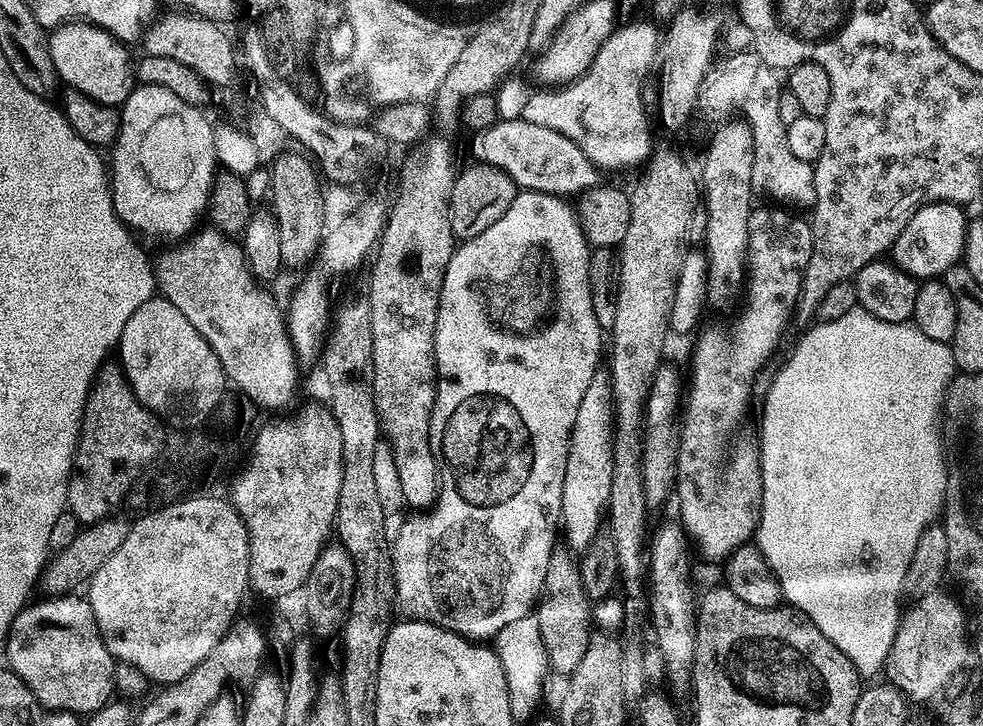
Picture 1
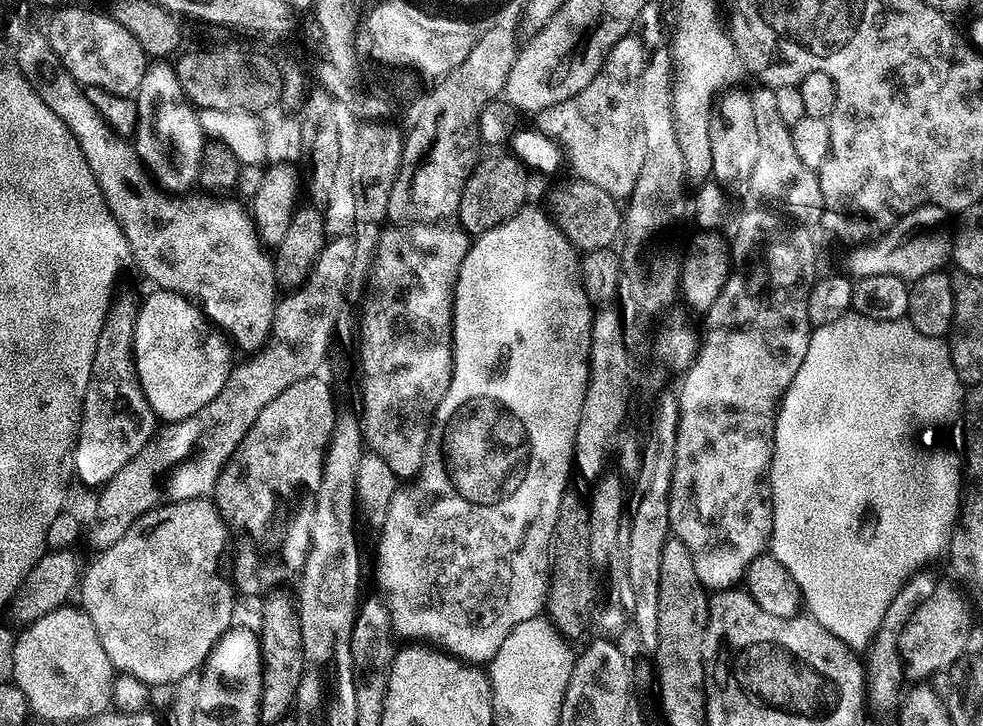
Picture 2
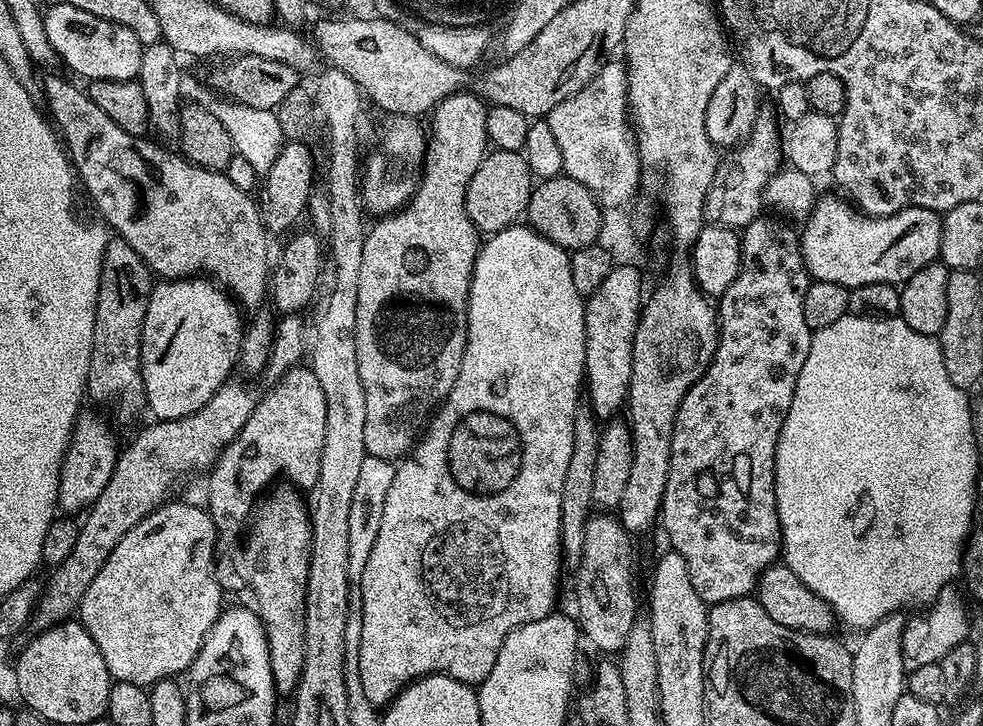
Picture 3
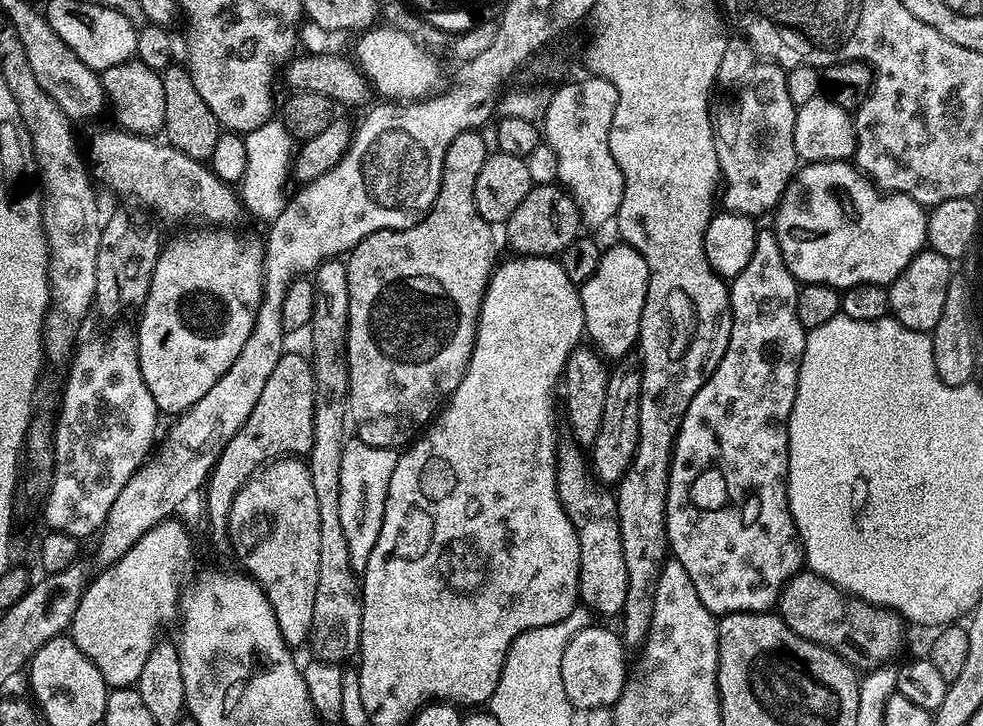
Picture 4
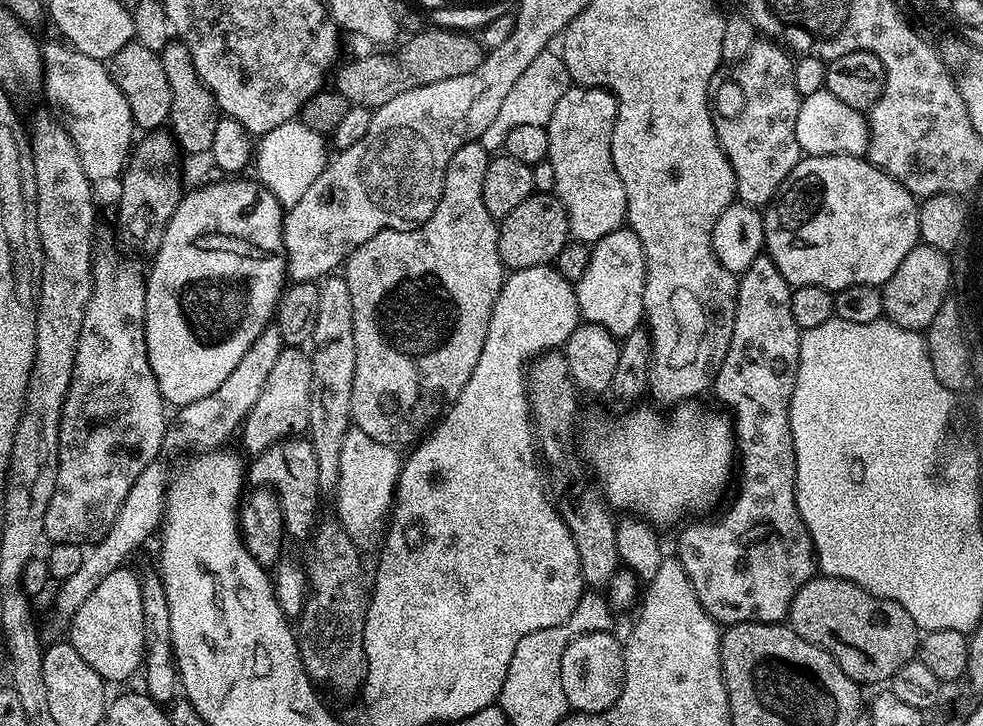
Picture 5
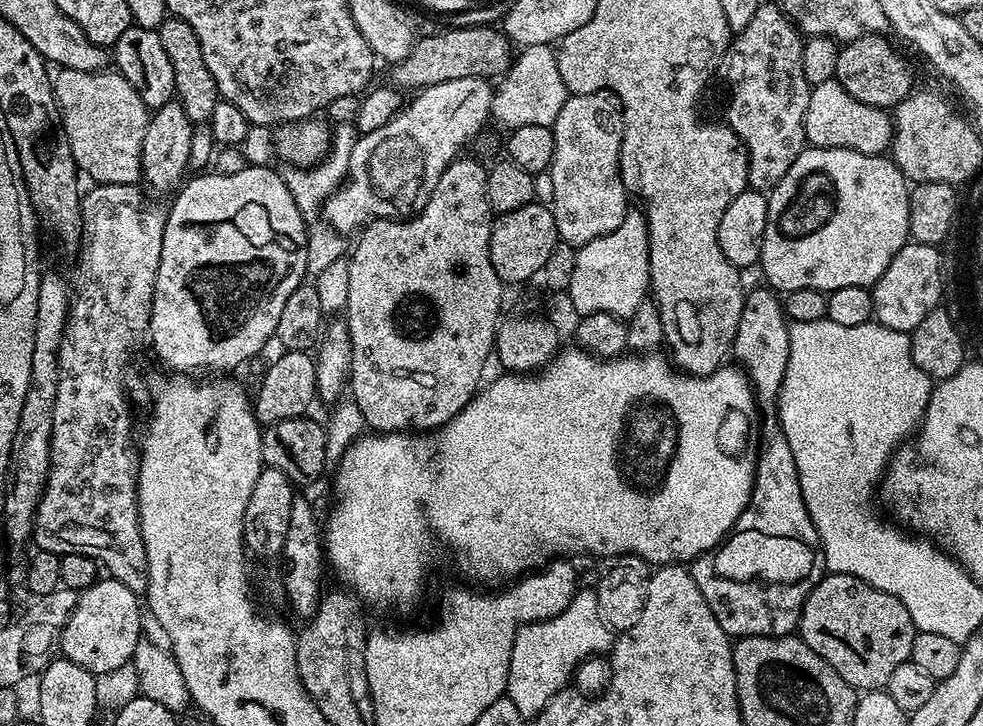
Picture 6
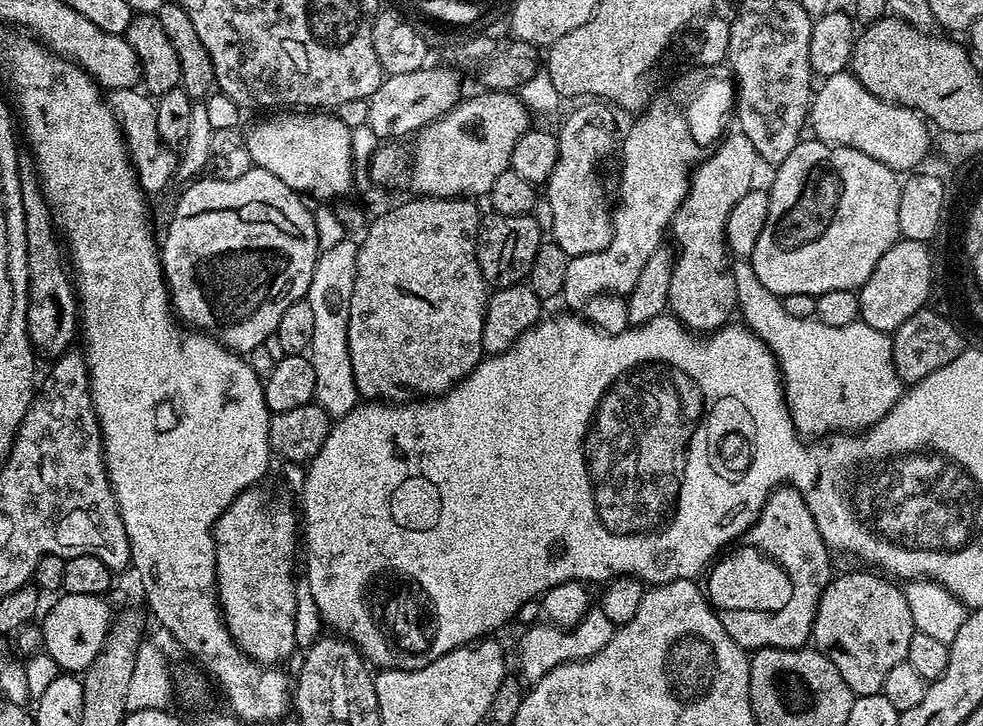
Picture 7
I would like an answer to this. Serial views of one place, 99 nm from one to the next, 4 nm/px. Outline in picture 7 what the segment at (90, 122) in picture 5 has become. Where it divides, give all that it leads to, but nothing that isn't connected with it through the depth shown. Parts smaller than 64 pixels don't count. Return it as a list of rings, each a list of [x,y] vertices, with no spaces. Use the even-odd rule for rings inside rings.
[[[134,87],[111,89],[106,99],[120,124],[120,131],[124,134],[124,145],[128,147],[128,158],[132,161],[132,171],[140,187],[148,194],[162,191],[168,183],[173,183],[178,156],[158,134],[158,118],[153,97],[145,94],[139,87]]]

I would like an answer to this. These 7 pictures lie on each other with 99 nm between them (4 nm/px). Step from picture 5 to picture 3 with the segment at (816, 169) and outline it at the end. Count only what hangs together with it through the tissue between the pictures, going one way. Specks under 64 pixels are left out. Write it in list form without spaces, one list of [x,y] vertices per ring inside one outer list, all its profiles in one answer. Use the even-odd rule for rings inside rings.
[[[821,195],[799,233],[800,256],[812,280],[838,282],[849,290],[870,282],[903,286],[918,270],[940,260],[941,213],[913,206],[889,216],[866,216],[836,196]]]

